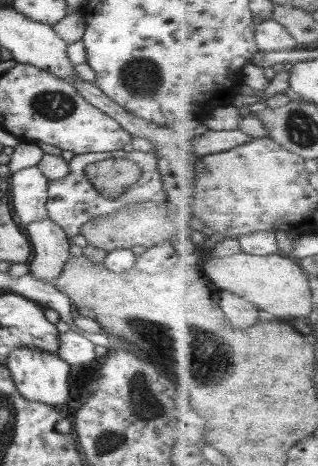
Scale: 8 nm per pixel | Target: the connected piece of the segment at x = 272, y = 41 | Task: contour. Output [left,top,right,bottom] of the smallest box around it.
[255,18,297,51]

